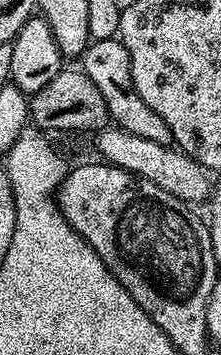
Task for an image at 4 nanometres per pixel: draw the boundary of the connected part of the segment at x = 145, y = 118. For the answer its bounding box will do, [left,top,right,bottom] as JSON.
[79,37,173,146]

